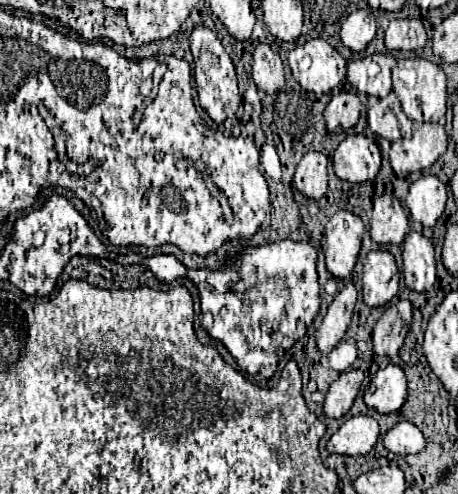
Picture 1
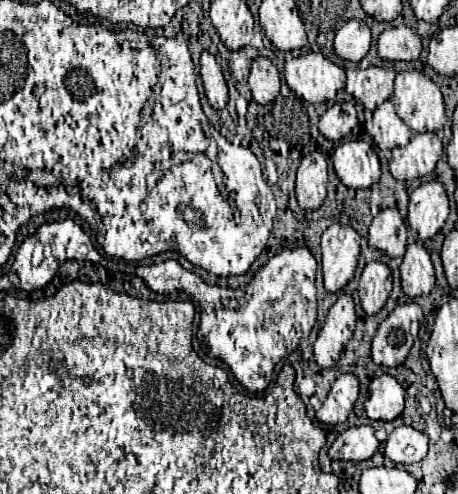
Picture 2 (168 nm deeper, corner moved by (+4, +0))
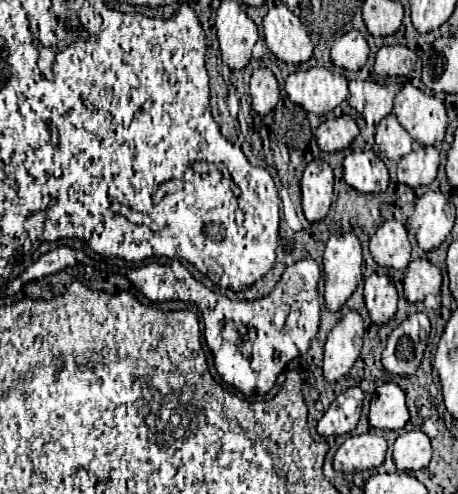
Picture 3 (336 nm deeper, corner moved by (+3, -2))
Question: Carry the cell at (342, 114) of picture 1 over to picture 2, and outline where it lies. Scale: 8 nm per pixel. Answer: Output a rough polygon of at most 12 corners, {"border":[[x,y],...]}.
{"border":[[334,103],[320,117],[320,133],[340,141],[352,133],[354,103]]}

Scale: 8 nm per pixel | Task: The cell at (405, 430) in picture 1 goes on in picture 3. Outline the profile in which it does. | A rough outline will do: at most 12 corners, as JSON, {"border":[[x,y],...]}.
{"border":[[423,431],[401,433],[393,447],[399,471],[419,471],[431,461]]}

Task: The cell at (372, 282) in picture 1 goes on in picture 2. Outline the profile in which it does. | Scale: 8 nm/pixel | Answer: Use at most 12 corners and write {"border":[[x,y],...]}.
{"border":[[366,263],[358,295],[368,315],[384,307],[392,291],[390,267]]}

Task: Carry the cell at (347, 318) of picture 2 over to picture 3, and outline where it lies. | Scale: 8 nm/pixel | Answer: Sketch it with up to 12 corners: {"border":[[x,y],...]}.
{"border":[[349,311],[325,343],[327,381],[343,379],[363,347],[363,319]]}

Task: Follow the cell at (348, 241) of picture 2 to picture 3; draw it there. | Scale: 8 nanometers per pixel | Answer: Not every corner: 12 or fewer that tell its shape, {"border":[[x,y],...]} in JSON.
{"border":[[353,233],[325,245],[325,307],[339,311],[363,279]]}

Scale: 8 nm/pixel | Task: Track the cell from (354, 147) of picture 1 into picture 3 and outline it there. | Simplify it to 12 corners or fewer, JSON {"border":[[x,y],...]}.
{"border":[[351,151],[345,181],[385,193],[389,171],[373,151]]}

